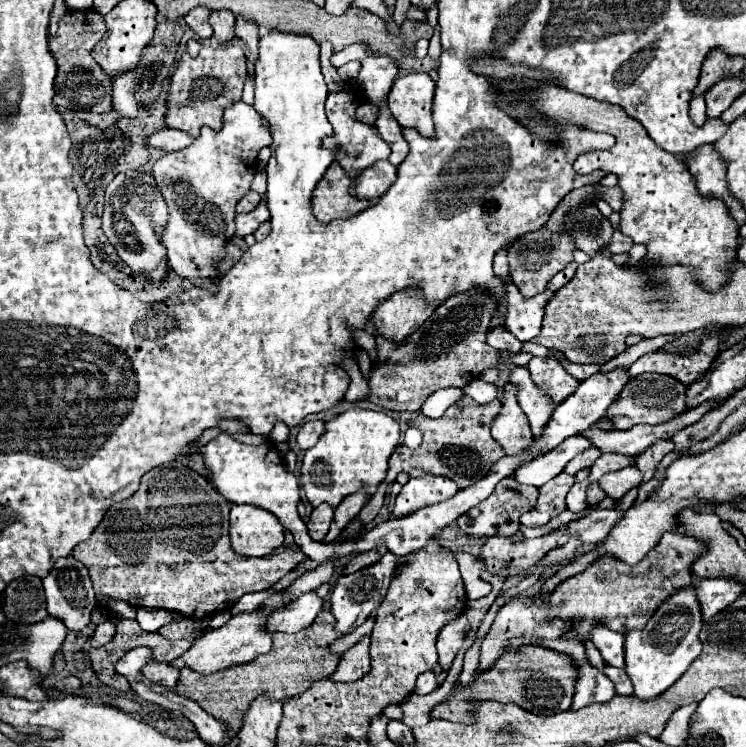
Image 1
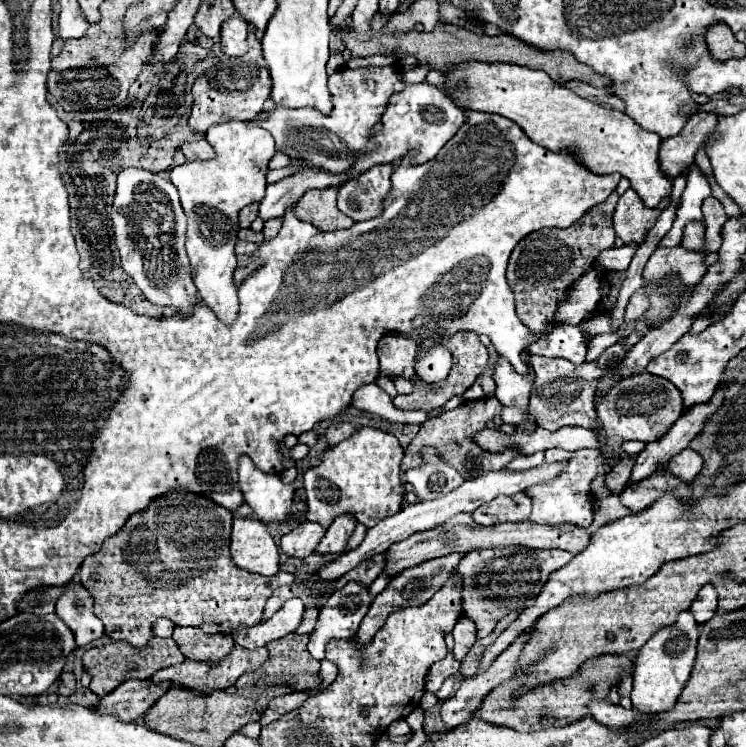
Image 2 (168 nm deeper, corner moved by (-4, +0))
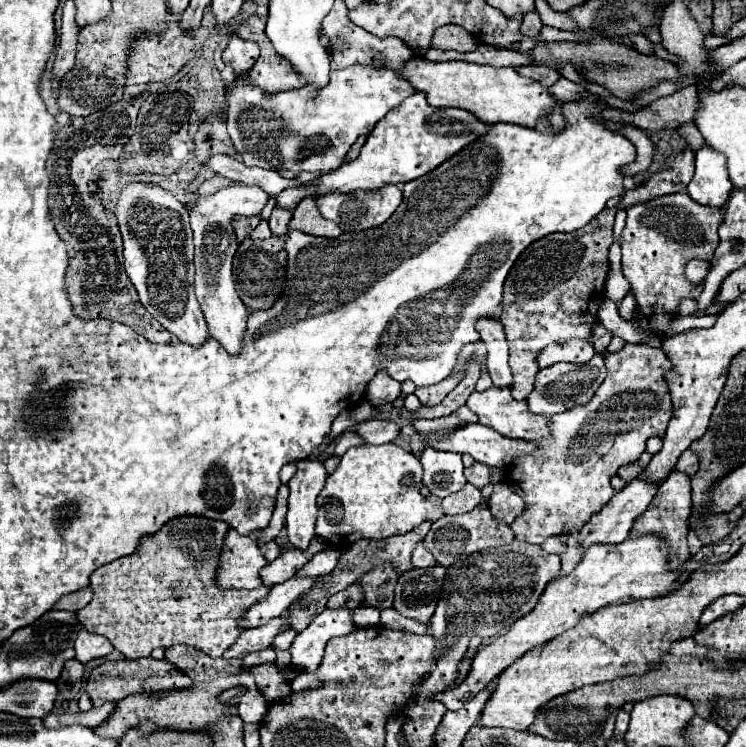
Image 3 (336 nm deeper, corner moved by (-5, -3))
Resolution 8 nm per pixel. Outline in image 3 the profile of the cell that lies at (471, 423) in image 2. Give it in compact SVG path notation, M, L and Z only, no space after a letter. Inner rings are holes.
M475 462L473 466L465 468L465 478L467 478L467 482L471 482L473 486L483 488L483 486L487 486L487 484L491 482L491 472L493 472L491 466L485 466L485 464L481 464L481 462Z

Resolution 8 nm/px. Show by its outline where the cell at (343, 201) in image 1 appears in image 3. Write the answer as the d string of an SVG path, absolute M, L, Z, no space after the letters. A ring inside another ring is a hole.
M311 196L303 198L299 202L299 206L293 210L293 218L289 222L289 228L297 228L305 234L325 236L325 238L337 238L343 234L339 224L321 216L321 212L317 208L317 200L313 200Z

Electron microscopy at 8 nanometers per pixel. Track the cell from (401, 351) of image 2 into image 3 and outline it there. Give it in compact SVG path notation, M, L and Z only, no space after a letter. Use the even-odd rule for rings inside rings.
M379 370L377 376L369 382L369 388L365 392L365 398L371 402L371 406L377 406L381 402L393 402L401 396L401 382L393 380L385 370Z

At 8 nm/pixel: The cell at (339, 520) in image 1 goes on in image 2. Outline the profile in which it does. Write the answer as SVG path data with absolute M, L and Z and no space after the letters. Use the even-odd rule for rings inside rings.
M344 515L344 517L336 517L336 521L328 527L324 539L318 543L316 547L316 555L326 557L326 555L340 555L344 553L346 547L346 539L350 537L350 533L354 531L356 521L352 519L352 515Z

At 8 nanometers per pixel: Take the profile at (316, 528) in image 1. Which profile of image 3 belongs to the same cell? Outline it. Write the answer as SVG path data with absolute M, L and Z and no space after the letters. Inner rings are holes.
M313 538L307 550L301 550L301 548L283 550L279 554L279 558L275 558L271 564L267 564L261 570L263 584L265 586L275 586L275 584L281 584L281 582L293 578L297 574L297 570L301 570L313 554L321 552L321 548L325 548L325 542L321 538Z

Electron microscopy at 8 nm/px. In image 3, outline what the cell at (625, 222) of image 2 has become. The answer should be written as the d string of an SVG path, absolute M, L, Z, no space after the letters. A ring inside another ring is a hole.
M687 192L659 196L645 204L633 204L627 210L627 224L621 234L621 266L635 290L635 316L647 332L663 332L669 328L673 308L677 308L679 300L685 296L697 300L697 292L701 292L701 284L689 288L683 268L689 256L705 256L705 260L711 260L719 240L717 228L721 224L721 210L705 208L689 200Z

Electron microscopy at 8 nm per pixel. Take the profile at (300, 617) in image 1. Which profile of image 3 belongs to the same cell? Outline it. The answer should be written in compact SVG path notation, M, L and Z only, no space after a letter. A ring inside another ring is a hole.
M277 616L273 620L269 620L263 626L257 628L247 628L241 632L241 636L237 638L237 642L233 644L233 648L229 648L223 658L243 658L249 652L257 652L257 650L265 650L273 644L275 636L283 632L283 618Z

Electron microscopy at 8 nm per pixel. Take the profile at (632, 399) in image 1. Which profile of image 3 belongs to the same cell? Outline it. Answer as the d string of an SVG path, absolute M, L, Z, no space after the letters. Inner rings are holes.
M625 344L621 352L605 354L605 366L607 378L591 402L585 404L585 408L571 408L569 412L561 412L561 416L553 416L549 424L545 424L541 416L531 414L525 400L515 400L509 388L491 386L485 392L473 392L469 396L467 406L479 416L481 424L487 424L507 438L537 440L537 444L541 444L539 452L513 460L513 464L505 468L505 482L525 500L525 512L511 524L517 540L541 544L541 540L551 534L579 532L613 496L611 478L617 470L639 460L651 436L665 436L673 404L663 380L669 362L661 348Z

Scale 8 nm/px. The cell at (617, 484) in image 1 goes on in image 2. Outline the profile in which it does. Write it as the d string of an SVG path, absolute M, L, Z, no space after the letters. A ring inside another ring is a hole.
M656 473L650 479L644 479L636 485L628 485L620 493L620 501L624 507L630 509L630 513L640 513L640 509L648 509L664 489L676 489L680 497L690 497L690 485L684 481L678 481L678 477L672 477L670 473Z

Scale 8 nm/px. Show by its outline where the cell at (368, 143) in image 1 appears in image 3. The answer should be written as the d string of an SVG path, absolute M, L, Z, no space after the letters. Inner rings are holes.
M365 64L331 70L331 80L323 90L299 88L265 96L251 84L235 82L227 90L227 130L243 162L291 172L327 172L341 166L351 144L361 134L369 134L391 108L415 92L397 70Z

